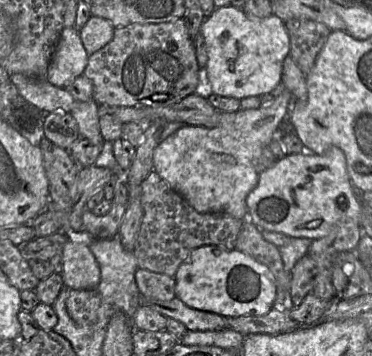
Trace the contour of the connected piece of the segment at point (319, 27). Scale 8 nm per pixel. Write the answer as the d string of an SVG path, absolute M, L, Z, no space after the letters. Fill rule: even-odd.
M291 19L285 26L290 38L290 55L307 78L332 31L323 23L307 19Z

